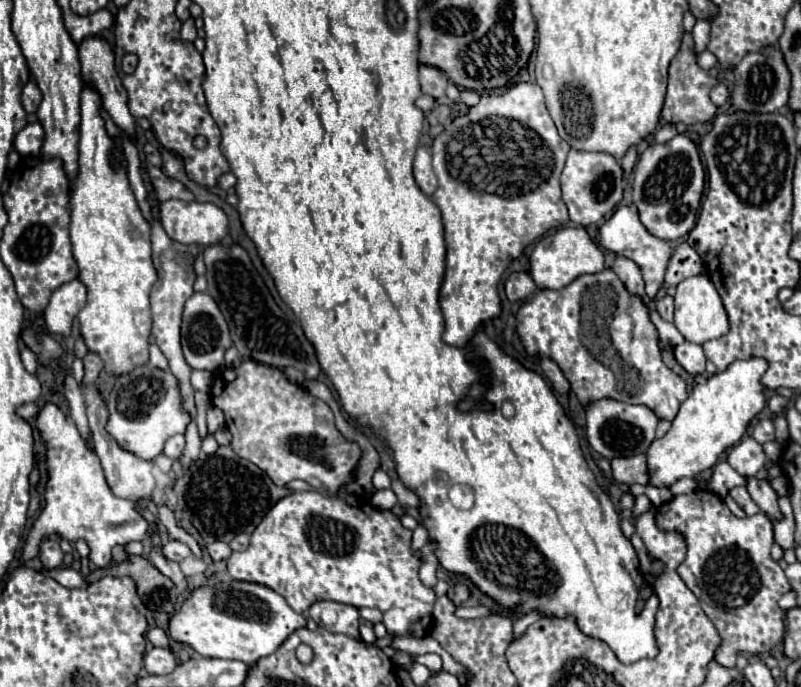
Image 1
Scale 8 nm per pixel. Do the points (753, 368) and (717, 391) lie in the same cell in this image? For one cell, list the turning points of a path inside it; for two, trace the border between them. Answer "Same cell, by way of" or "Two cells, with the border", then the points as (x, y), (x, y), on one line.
Same cell, by way of (731, 378)

